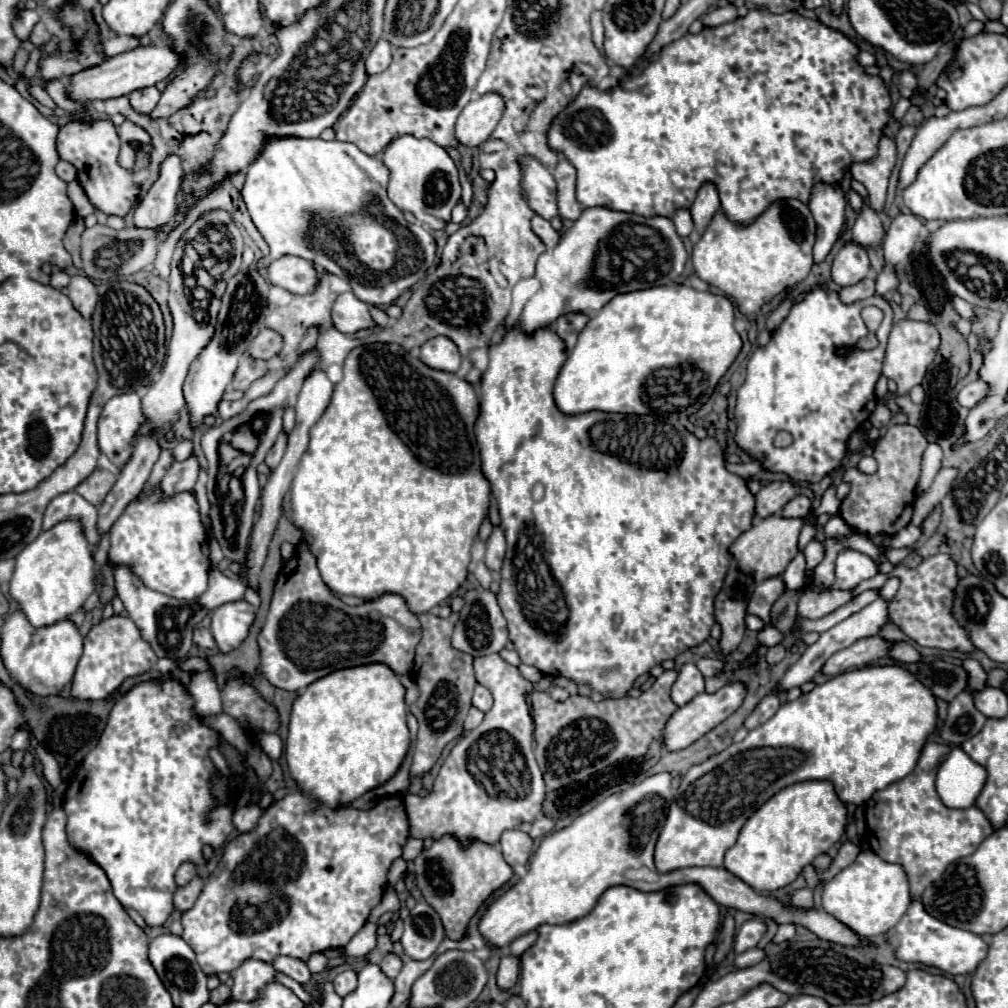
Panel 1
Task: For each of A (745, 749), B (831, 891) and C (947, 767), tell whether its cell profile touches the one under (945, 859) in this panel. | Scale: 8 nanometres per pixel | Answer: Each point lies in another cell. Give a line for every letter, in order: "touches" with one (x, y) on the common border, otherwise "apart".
A: touches (902, 777)
B: touches (898, 864)
C: touches (937, 792)

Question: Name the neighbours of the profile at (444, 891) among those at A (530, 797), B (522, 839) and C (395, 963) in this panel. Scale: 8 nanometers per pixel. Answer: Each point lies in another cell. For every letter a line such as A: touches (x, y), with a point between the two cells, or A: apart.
A: touches (461, 844)
B: touches (503, 857)
C: apart

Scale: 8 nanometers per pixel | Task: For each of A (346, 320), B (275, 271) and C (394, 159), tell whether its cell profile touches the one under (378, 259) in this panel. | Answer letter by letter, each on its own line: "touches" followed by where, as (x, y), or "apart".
A: touches (358, 297)
B: touches (299, 257)
C: touches (388, 185)

